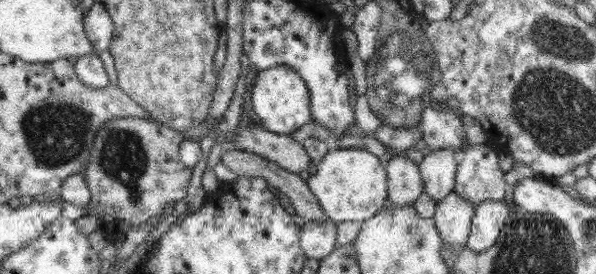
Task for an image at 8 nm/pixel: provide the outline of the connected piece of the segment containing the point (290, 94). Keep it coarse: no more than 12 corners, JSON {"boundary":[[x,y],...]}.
{"boundary":[[287,65],[260,70],[253,111],[267,131],[313,121],[306,83]]}

